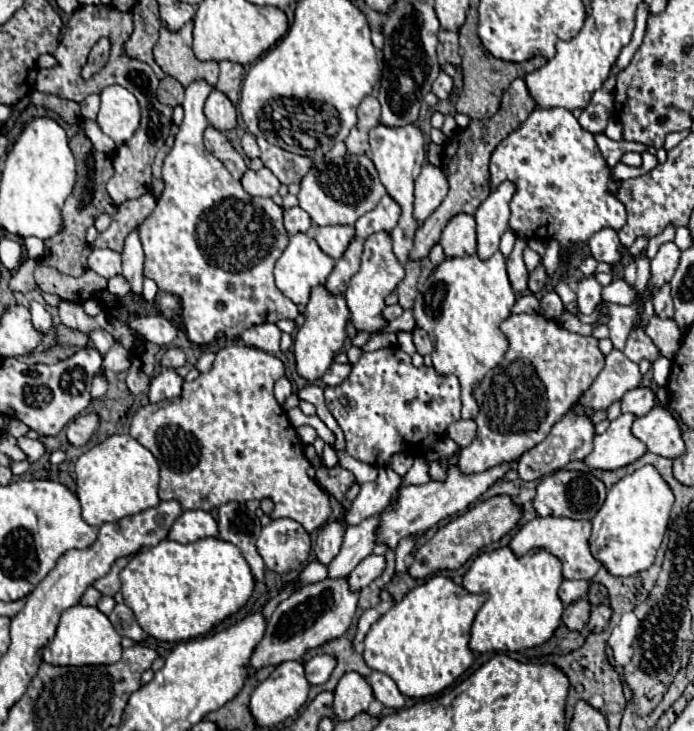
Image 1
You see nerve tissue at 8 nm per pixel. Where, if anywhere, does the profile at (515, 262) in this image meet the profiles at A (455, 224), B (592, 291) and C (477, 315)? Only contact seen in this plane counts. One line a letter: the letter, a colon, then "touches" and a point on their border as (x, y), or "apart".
A: apart
B: apart
C: touches (509, 279)

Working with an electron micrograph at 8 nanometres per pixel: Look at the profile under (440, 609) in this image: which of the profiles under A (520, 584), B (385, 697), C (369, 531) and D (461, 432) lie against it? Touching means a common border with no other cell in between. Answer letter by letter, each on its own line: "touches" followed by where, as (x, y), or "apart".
A: touches (470, 630)
B: touches (393, 680)
C: apart
D: apart

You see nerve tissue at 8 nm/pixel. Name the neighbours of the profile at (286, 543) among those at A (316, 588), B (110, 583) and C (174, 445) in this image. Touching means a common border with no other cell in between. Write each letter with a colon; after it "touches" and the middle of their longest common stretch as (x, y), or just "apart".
A: apart
B: apart
C: touches (294, 521)

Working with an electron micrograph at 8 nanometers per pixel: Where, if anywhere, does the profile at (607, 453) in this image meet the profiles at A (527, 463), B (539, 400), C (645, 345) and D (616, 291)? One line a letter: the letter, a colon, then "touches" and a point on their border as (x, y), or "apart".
A: touches (590, 450)
B: apart
C: apart
D: apart

